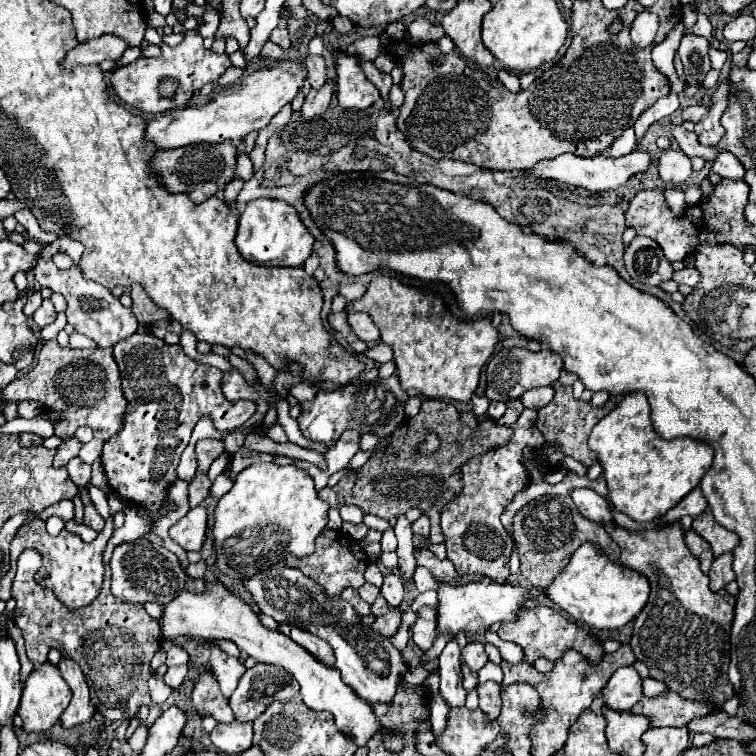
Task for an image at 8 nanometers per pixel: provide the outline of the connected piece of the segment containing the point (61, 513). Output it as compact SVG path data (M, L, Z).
M63 500L35 514L43 521L46 521L53 515L62 518L64 521L68 521L74 518L74 504L71 500Z

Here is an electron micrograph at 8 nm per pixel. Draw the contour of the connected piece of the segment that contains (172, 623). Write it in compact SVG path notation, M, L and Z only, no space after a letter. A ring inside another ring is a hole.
M219 580L207 582L207 592L201 592L201 594L183 592L173 602L165 604L163 608L165 608L165 616L161 620L161 630L165 638L177 638L177 636L189 634L197 638L231 640L239 646L239 650L243 650L247 656L253 656L257 662L275 664L291 672L301 686L303 702L313 710L329 710L333 714L337 728L343 734L351 736L357 746L365 746L373 736L379 734L383 738L383 746L387 746L389 752L403 750L403 744L405 744L403 736L397 732L389 732L383 728L383 724L379 724L379 720L373 714L371 704L355 696L355 690L341 680L337 668L329 668L321 664L305 648L295 644L289 636L283 636L281 632L273 632L265 628L259 616L241 598L237 598L223 582Z

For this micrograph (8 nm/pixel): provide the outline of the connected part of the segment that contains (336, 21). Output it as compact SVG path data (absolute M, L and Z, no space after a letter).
M343 16L333 18L333 20L331 20L331 24L333 24L335 32L339 32L339 34L347 34L347 32L351 32L351 30L355 28L355 24L353 24L349 18L343 18Z

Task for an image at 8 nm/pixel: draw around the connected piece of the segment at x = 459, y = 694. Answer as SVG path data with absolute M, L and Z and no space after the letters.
M451 640L439 656L439 678L441 678L441 696L449 708L465 706L465 688L463 688L463 674L459 662L461 648L455 640Z

